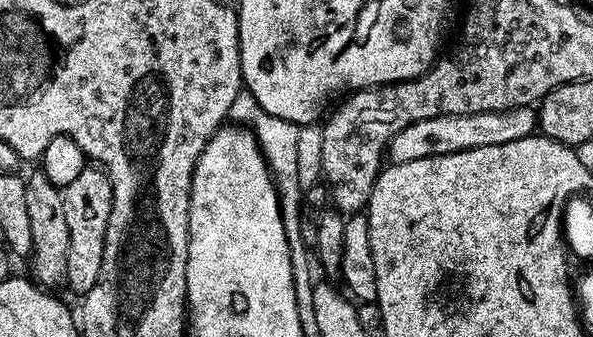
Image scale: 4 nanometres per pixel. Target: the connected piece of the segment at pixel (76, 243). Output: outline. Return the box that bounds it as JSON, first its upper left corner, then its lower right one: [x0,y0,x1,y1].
[61,164,113,296]

